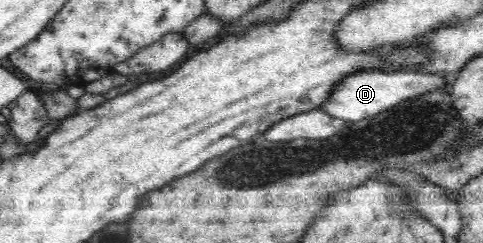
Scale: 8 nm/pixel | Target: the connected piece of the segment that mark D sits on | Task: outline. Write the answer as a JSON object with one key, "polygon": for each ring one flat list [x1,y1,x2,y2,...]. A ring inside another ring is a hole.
{"polygon":[[367,70,366,72,352,73,350,77,342,79,334,87,329,100,321,105,324,112,334,118,344,118,352,123,360,121,364,117,374,117,386,109,400,106,404,101,417,100,418,97,426,96,430,91,442,91,443,88,451,87,456,81,458,73,448,75,422,74,416,72,382,73,380,70]]}

